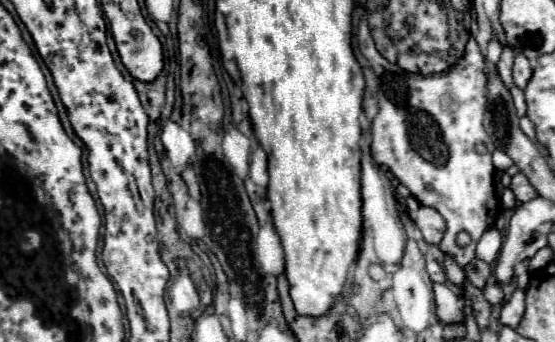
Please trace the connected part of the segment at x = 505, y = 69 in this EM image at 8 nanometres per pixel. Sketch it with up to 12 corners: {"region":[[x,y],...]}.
{"region":[[509,45],[503,47],[497,61],[499,77],[507,87],[513,85],[511,67],[515,51]]}

